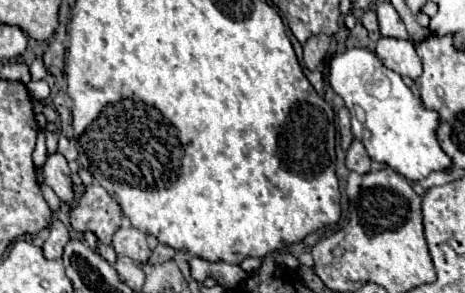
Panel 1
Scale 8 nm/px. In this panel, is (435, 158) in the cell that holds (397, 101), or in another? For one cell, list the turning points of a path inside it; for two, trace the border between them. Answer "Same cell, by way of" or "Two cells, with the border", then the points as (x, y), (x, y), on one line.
Same cell, by way of (424, 154)

